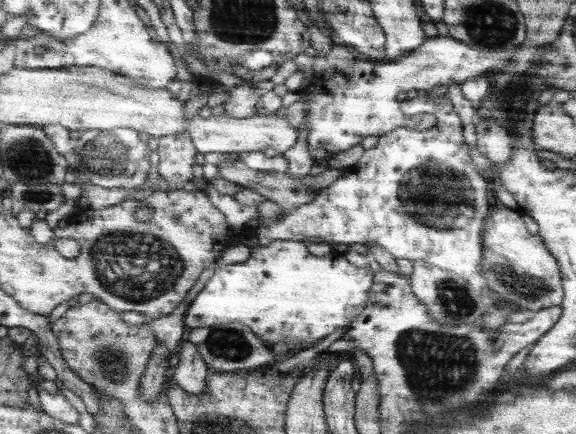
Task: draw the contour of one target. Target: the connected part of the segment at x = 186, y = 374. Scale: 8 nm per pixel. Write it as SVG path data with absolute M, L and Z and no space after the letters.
M186 340L179 345L177 355L179 362L173 372L170 372L169 380L179 388L183 388L185 392L200 396L201 392L205 392L205 380L208 376L201 356Z

